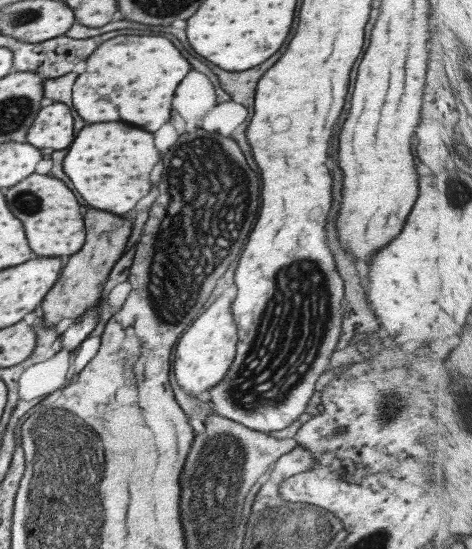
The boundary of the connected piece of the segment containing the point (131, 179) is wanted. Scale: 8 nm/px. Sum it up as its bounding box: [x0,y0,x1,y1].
[63,122,159,214]

